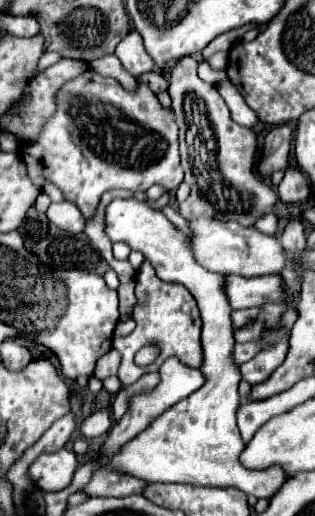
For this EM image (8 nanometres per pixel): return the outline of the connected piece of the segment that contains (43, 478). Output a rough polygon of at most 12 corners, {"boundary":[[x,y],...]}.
{"boundary":[[71,450],[41,454],[29,478],[41,492],[71,484],[77,456]]}

